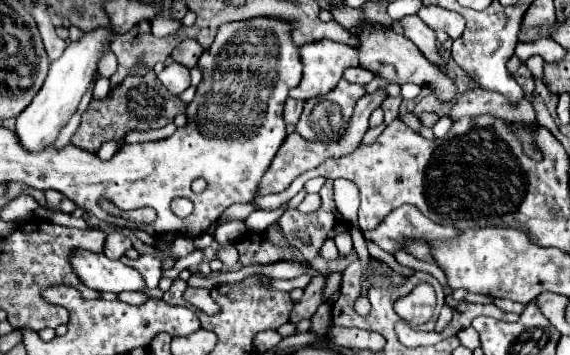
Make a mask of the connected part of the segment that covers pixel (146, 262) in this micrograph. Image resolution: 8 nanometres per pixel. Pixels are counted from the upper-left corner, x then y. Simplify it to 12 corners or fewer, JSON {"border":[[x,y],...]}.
{"border":[[141,253],[125,261],[143,275],[149,289],[161,279],[159,253]]}

